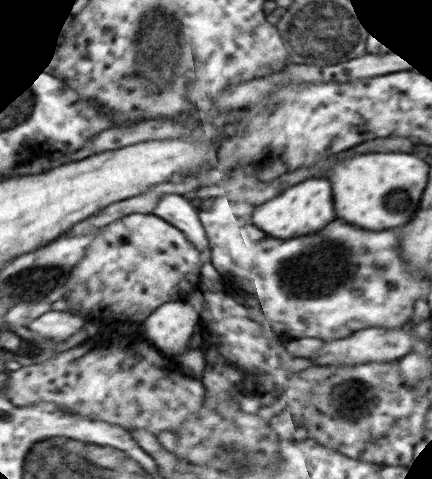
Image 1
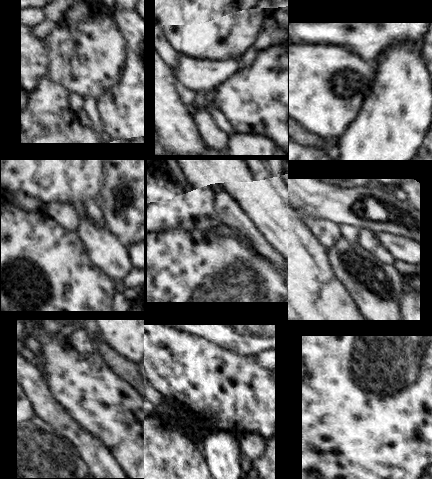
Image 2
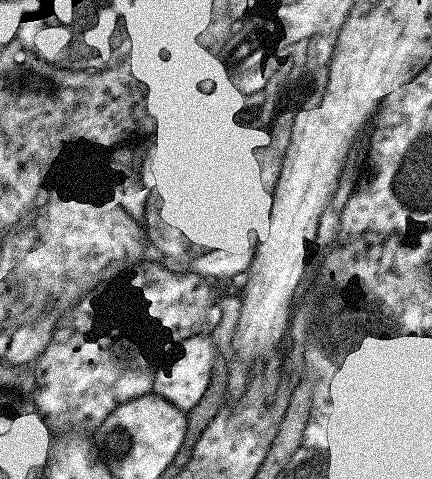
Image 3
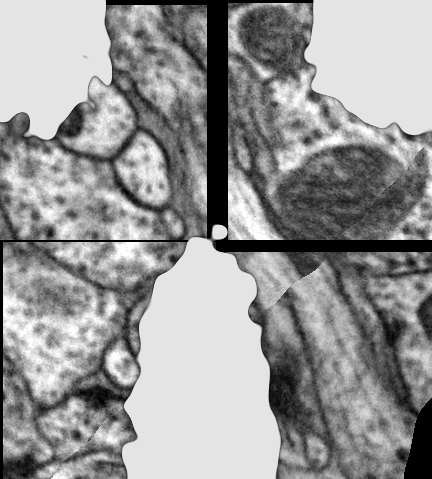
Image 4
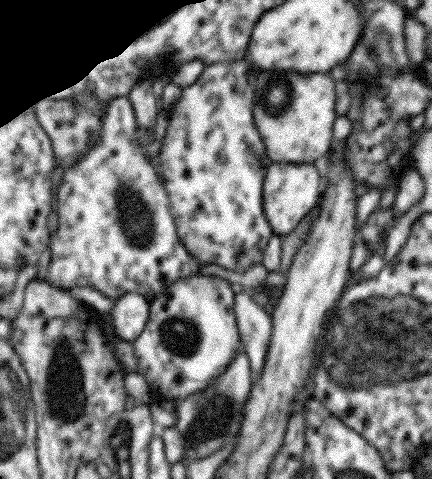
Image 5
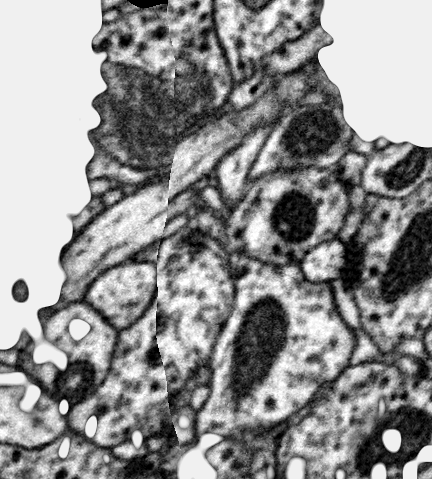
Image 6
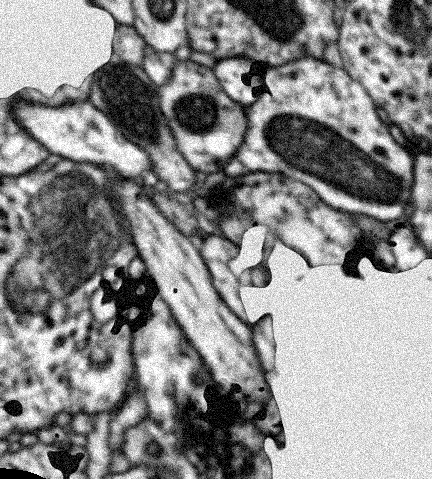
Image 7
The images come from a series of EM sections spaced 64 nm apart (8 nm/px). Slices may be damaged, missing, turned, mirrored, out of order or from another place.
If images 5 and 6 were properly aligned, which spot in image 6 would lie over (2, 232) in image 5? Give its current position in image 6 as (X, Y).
(372, 407)

